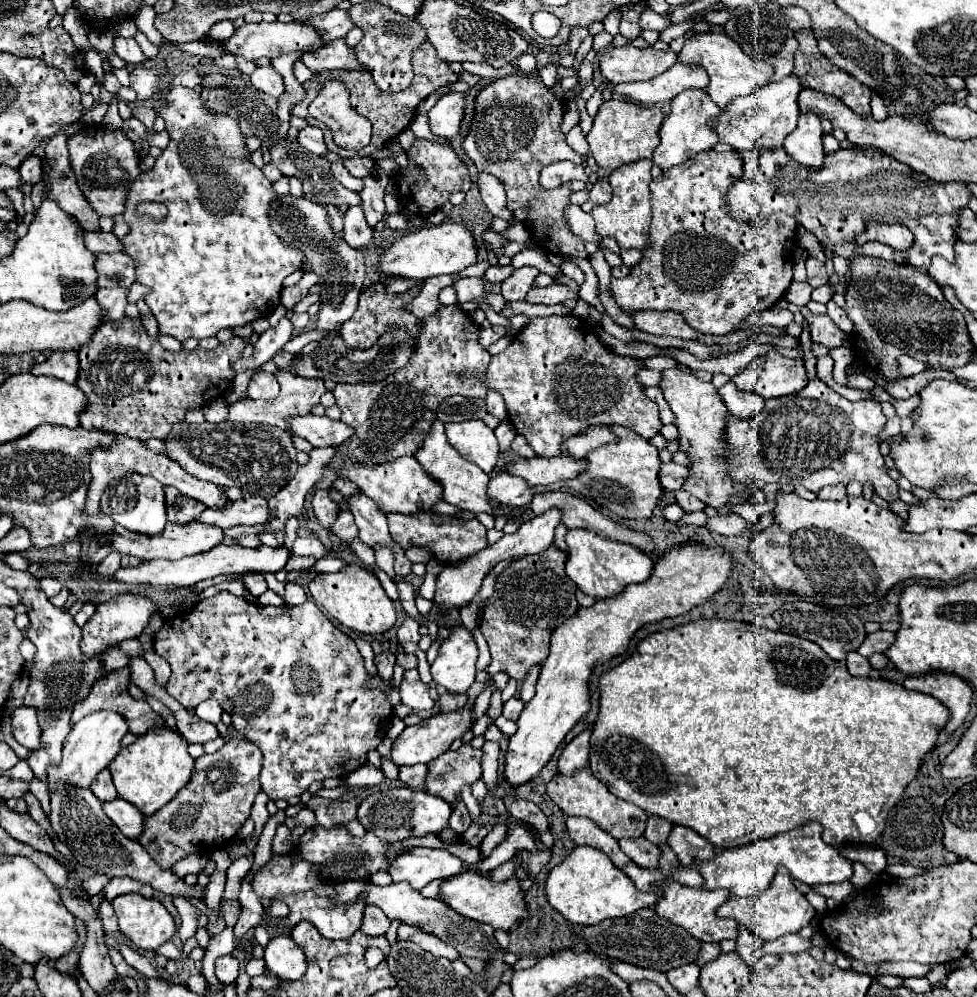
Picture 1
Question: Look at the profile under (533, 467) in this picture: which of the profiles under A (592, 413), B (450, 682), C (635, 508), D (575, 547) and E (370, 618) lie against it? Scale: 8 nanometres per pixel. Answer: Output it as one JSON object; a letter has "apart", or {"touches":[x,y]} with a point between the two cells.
{"A":{"touches":[546,457]},"B":"apart","C":{"touches":[581,472]},"D":"apart","E":"apart"}

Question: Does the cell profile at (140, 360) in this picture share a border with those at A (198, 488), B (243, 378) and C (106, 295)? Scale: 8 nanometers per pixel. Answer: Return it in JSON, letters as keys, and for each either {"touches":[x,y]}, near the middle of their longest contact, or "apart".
{"A":{"touches":[130,436]},"B":{"touches":[231,386]},"C":{"touches":[115,320]}}

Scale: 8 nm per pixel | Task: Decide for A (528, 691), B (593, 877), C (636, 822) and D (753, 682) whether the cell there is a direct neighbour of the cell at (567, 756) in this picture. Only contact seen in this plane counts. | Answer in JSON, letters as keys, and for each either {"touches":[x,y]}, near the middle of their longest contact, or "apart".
{"A":"apart","B":"apart","C":{"touches":[574,773]},"D":{"touches":[589,748]}}

